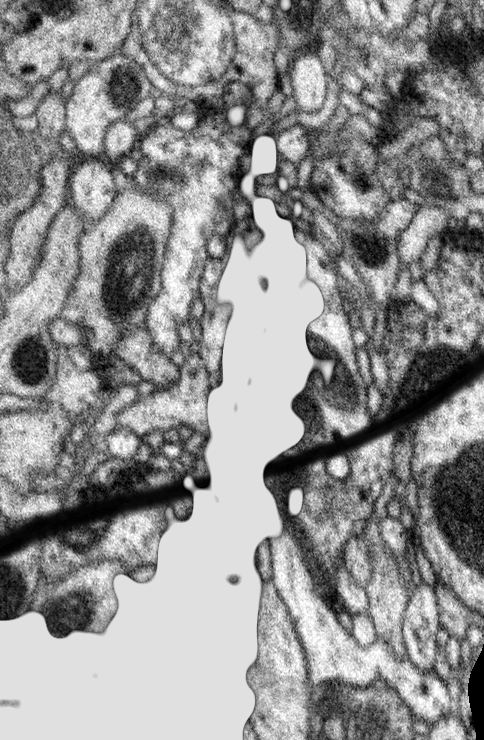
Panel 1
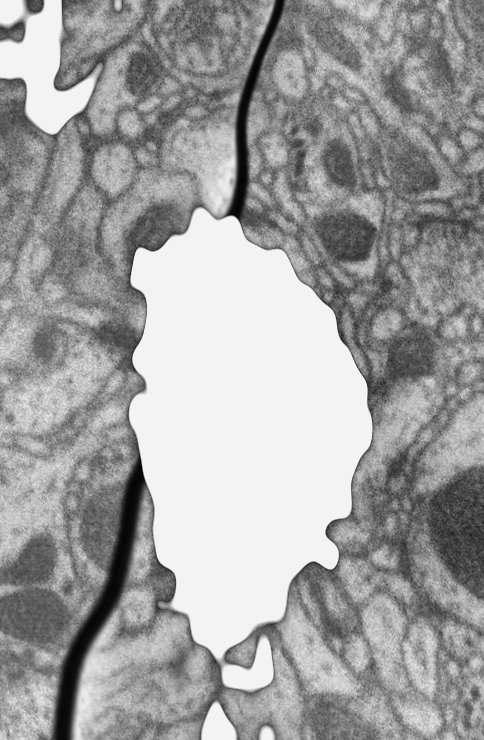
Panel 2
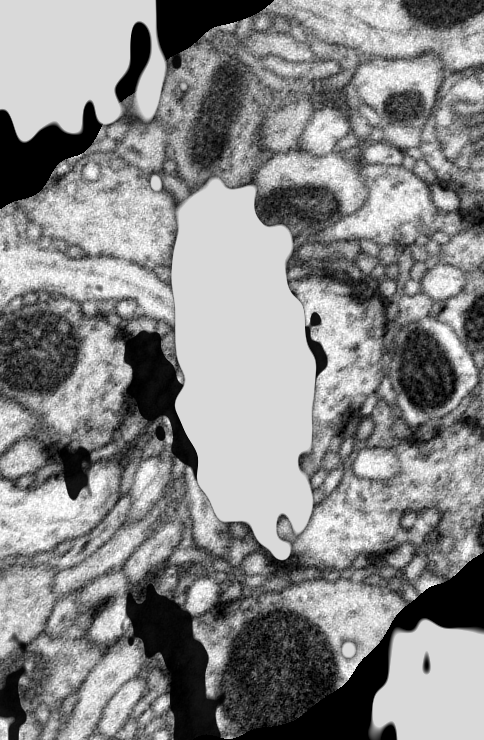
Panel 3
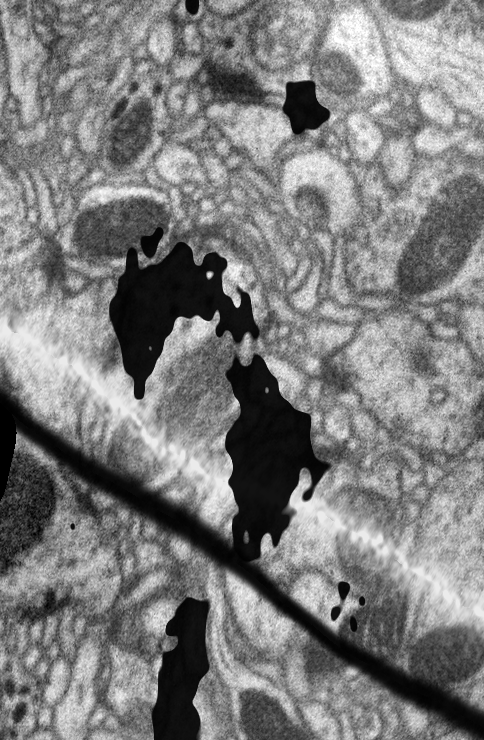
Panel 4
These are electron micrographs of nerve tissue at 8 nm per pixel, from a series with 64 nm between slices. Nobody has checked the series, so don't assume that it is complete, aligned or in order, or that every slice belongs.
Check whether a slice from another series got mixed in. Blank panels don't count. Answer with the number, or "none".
none

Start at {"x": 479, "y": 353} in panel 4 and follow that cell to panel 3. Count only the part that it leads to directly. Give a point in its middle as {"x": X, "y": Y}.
{"x": 143, "y": 147}

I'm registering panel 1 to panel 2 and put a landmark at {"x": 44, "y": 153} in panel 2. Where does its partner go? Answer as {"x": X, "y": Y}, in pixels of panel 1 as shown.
{"x": 31, "y": 164}

